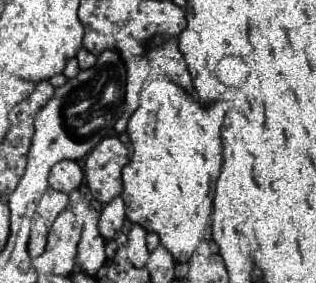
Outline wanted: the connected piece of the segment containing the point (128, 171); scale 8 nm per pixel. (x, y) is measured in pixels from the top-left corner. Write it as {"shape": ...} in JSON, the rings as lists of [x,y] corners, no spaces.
{"shape":[[[155,77],[145,83],[139,93],[139,107],[129,121],[129,142],[132,146],[130,162],[122,170],[123,201],[127,207],[127,219],[133,225],[141,225],[147,231],[155,231],[161,237],[161,245],[175,257],[177,263],[187,263],[205,231],[213,211],[215,183],[223,167],[223,137],[221,127],[226,108],[221,102],[205,107],[177,83],[167,77]]]}

